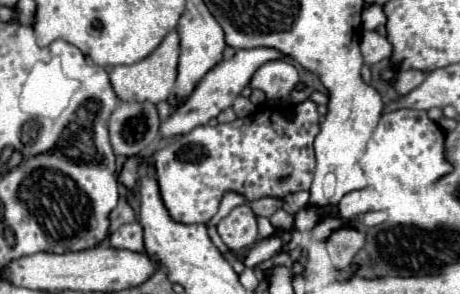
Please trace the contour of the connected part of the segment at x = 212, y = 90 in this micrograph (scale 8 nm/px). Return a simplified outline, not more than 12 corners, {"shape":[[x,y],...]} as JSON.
{"shape":[[240,49],[216,63],[160,123],[162,137],[206,125],[282,53]]}

